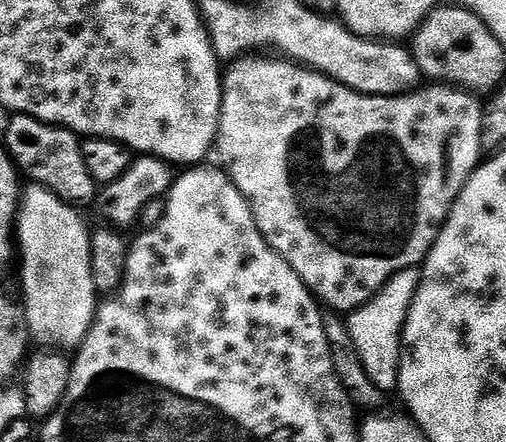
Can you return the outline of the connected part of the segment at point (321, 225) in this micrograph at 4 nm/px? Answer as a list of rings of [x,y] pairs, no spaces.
[[[240,58],[228,67],[231,69],[226,69],[219,135],[215,138],[214,146],[217,156],[219,152],[218,163],[249,202],[253,218],[271,249],[281,254],[281,258],[285,258],[289,266],[293,266],[311,295],[328,309],[340,314],[350,314],[361,305],[368,304],[396,272],[406,268],[419,268],[427,259],[443,229],[443,223],[449,218],[455,199],[467,185],[467,179],[479,167],[484,155],[483,104],[476,93],[446,82],[431,82],[426,85],[428,88],[419,86],[402,96],[367,96],[364,92],[354,92],[353,89],[286,58],[259,59],[263,58]]]

